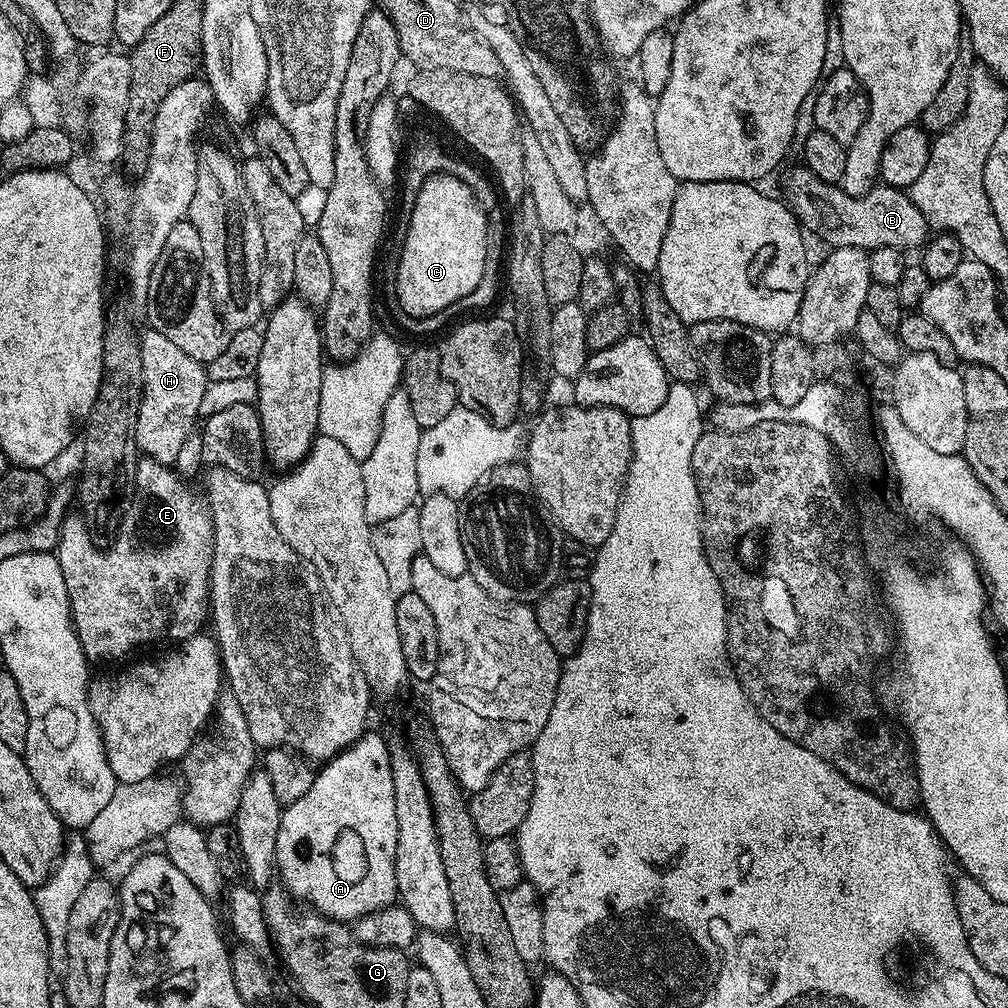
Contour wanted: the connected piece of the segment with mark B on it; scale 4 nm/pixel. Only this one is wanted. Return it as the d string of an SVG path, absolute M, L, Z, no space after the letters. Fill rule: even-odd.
M797 166L784 180L782 199L788 205L789 210L796 215L801 229L808 234L813 232L818 239L825 240L829 249L850 246L871 250L890 246L901 250L909 250L908 248L920 250L923 249L930 236L928 219L922 214L922 210L918 210L918 206L914 206L914 202L908 197L907 191L898 188L877 186L865 196L851 196L835 184L822 182L822 178L818 178L818 174L814 174L809 168Z

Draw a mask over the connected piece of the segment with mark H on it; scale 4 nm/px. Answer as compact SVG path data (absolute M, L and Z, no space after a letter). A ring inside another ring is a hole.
M149 327L141 331L139 337L144 385L137 418L136 444L140 450L152 454L157 464L172 466L178 458L178 450L182 450L182 433L189 427L189 420L199 415L202 394L206 394L210 381L205 365L194 362L194 358L190 358L190 354L183 352L179 346L174 346L166 334L158 334L158 330Z

